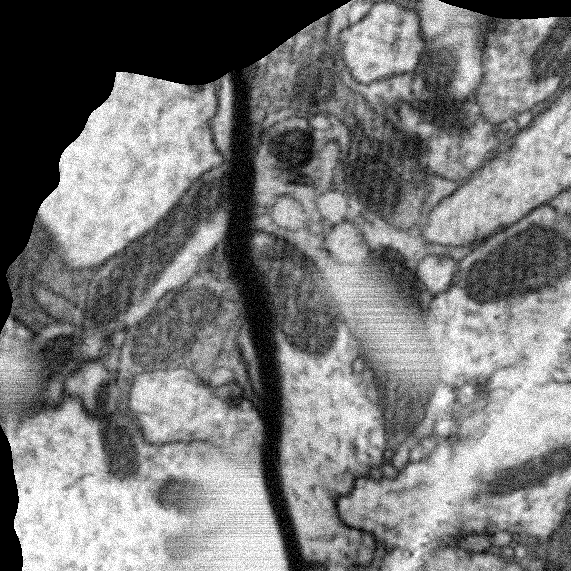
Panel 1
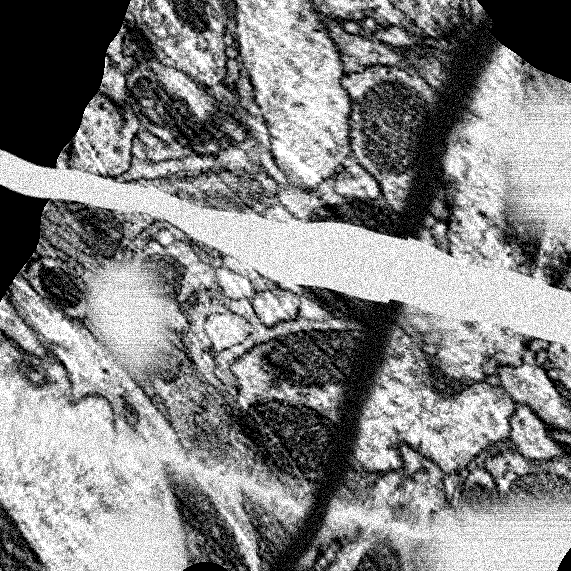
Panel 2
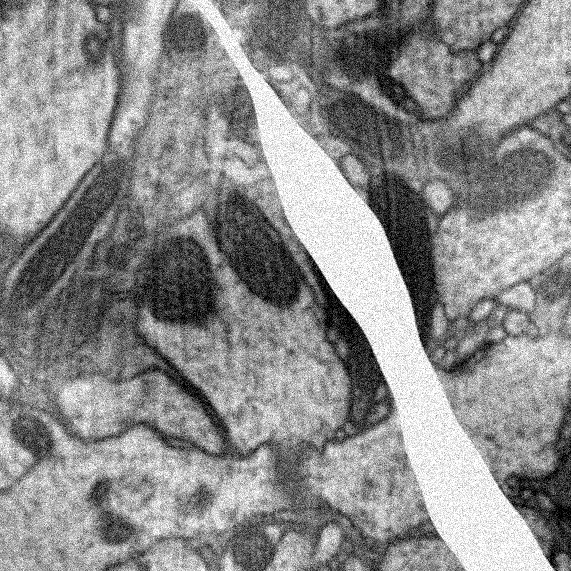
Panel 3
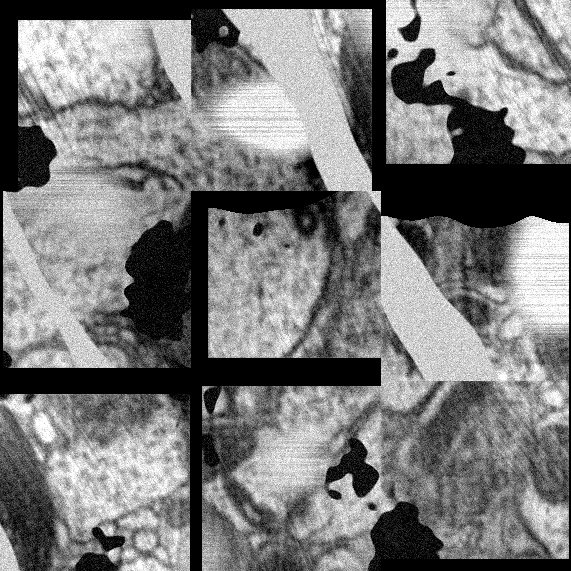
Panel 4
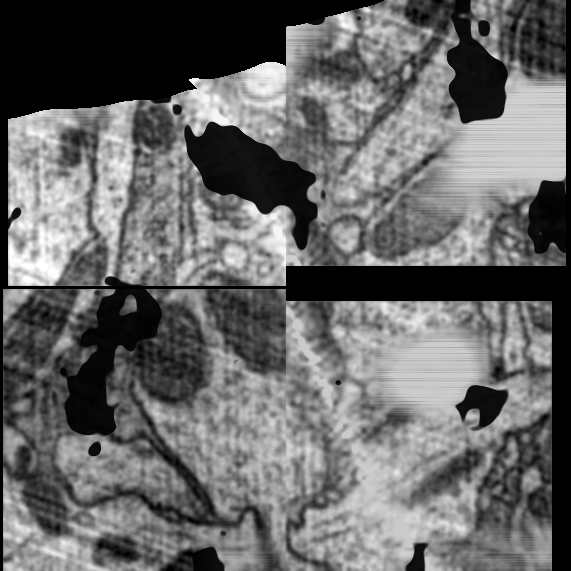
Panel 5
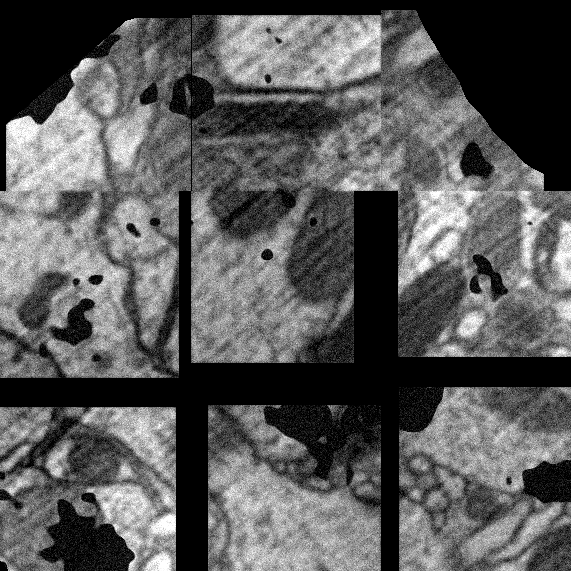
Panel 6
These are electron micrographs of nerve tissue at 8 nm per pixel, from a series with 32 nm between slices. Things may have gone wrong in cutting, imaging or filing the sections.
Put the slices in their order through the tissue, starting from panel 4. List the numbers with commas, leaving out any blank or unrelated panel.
4, 6, 3, 5, 1, 2

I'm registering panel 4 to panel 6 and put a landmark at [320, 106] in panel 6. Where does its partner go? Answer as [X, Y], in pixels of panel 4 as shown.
[313, 350]

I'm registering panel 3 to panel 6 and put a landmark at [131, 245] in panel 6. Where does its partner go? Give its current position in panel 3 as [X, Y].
[114, 412]

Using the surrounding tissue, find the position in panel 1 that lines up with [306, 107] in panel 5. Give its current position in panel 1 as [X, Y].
[413, 139]

